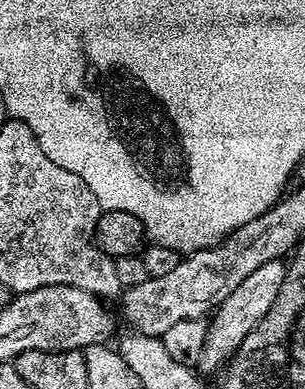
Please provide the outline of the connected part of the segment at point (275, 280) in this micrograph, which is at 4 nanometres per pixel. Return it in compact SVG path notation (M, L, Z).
M282 259L265 262L257 266L257 270L253 270L253 274L249 274L249 278L245 278L245 282L241 282L241 286L237 286L237 290L233 290L233 294L225 298L225 302L219 304L210 317L207 341L197 361L200 373L215 372L228 363L241 346L241 342L245 342L245 334L249 334L249 330L253 330L253 326L257 326L257 322L265 318L269 306L273 306L273 298L277 298L277 290L281 290L281 282L285 282L286 273L287 264Z

